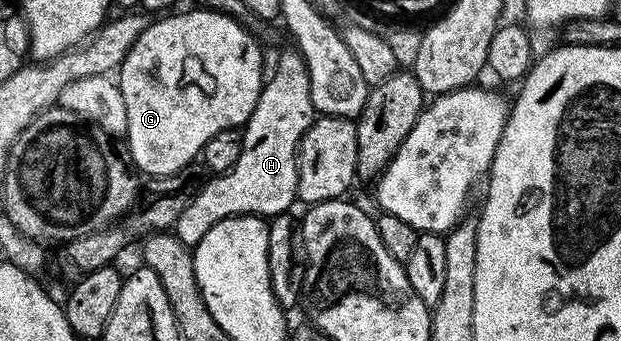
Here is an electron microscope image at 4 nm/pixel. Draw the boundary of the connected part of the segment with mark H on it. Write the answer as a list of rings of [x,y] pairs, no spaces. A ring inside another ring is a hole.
[[[301,54],[280,55],[274,75],[265,79],[260,100],[256,100],[256,108],[241,131],[243,146],[239,159],[230,170],[215,173],[203,181],[172,227],[178,239],[193,248],[225,218],[252,214],[269,220],[275,214],[287,213],[298,197],[298,145],[315,117],[312,92],[308,88],[308,68]]]

